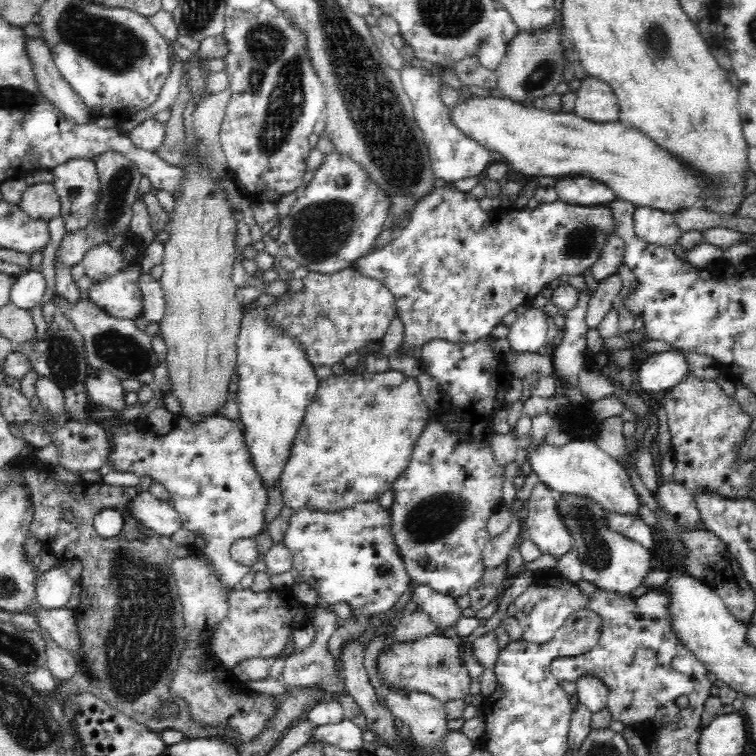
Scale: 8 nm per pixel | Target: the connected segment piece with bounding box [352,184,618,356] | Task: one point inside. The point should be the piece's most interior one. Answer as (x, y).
(455, 271)

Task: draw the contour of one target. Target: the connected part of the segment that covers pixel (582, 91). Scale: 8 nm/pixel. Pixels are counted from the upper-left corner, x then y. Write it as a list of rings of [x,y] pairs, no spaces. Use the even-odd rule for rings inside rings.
[[[596,77],[580,80],[573,113],[589,121],[611,123],[619,120],[619,102],[613,88]]]

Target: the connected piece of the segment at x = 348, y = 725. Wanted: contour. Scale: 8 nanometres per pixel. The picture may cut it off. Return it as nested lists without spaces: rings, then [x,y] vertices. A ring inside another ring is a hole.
[[[348,720],[340,724],[328,724],[322,727],[316,727],[314,738],[316,744],[329,744],[329,746],[338,747],[345,751],[362,750],[363,731]]]

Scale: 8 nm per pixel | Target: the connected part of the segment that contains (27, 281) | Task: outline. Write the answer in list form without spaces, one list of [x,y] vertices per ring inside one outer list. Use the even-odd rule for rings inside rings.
[[[40,271],[21,272],[12,284],[9,300],[16,307],[29,310],[40,302],[46,282]]]

